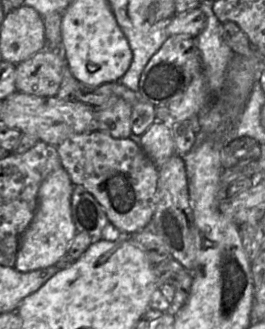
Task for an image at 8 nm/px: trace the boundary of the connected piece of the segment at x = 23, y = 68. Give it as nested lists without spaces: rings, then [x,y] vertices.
[[[44,48],[16,65],[16,92],[37,97],[56,97],[63,80],[62,51]]]

